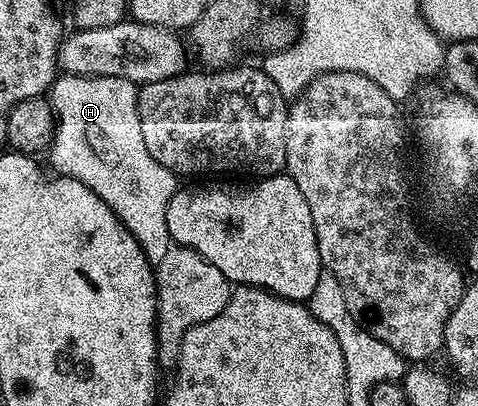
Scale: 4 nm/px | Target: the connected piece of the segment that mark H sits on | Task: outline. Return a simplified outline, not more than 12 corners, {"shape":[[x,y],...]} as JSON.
{"shape":[[56,76],[51,165],[85,183],[147,260],[177,188],[145,147],[139,89]]}

